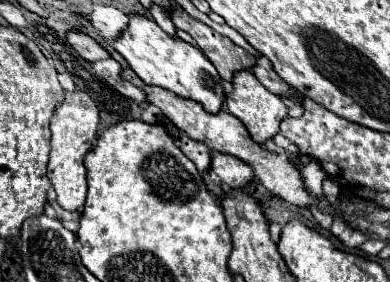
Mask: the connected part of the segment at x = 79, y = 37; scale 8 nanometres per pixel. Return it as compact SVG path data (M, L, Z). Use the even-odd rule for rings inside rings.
M69 31L67 33L67 41L83 59L87 59L91 63L109 57L109 51L99 41L95 41L93 37L89 37L83 31Z

